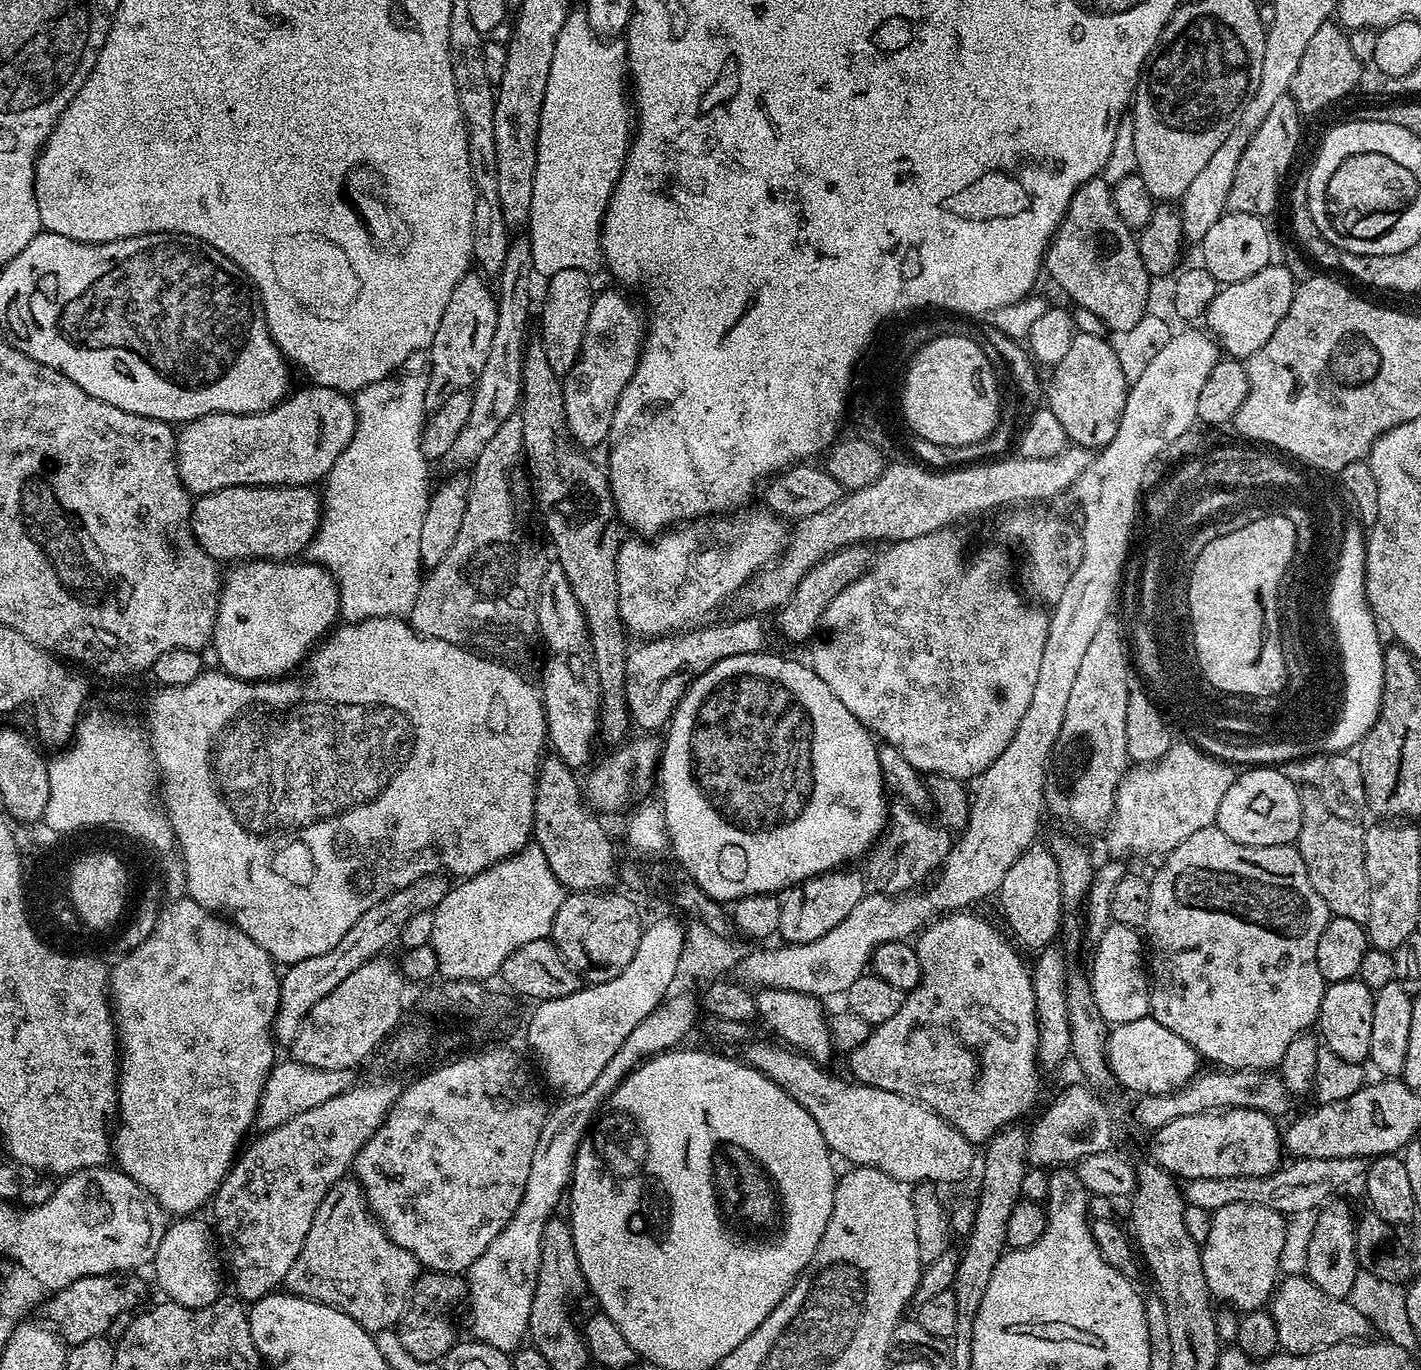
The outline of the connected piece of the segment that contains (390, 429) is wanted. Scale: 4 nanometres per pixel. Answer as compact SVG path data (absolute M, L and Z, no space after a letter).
M401 371L378 382L370 382L370 386L355 392L354 438L350 438L350 446L338 454L338 462L334 462L322 481L320 529L308 544L306 556L311 563L321 564L336 579L340 591L340 615L345 621L411 617L420 593L422 565L418 545L422 517L426 514L430 495L430 464L420 449L420 434L430 412L426 406L427 385L427 375Z

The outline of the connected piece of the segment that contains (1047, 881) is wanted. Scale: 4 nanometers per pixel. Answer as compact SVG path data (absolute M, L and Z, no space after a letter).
M1037 842L1026 849L1018 858L1018 862L1014 862L1010 870L1006 870L1006 878L1002 878L1002 886L998 893L1000 908L1004 911L1005 922L1008 923L1007 931L1016 935L1015 943L1021 949L1043 950L1062 932L1062 917L1066 909L1062 902L1058 866L1052 857L1051 847L1044 845L1043 848L1042 844Z

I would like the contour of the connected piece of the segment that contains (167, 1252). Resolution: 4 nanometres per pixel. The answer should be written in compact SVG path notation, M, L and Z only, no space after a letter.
M176 1218L168 1225L168 1230L158 1246L158 1254L154 1261L156 1268L156 1284L165 1292L167 1299L174 1304L181 1304L187 1308L201 1308L210 1306L221 1299L220 1268L222 1272L222 1256L218 1251L218 1240L210 1227L209 1221L196 1220L200 1218Z

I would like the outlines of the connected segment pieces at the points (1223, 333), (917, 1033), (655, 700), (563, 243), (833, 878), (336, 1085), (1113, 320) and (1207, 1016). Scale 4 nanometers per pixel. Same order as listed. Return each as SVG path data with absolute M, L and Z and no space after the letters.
M1268 263L1265 268L1258 270L1258 274L1242 278L1242 282L1223 285L1217 291L1214 302L1210 302L1206 313L1207 331L1229 357L1247 358L1262 350L1262 346L1270 342L1270 334L1278 330L1278 322L1286 318L1298 280L1292 277L1290 269L1276 263Z
M957 910L933 919L915 937L914 947L917 952L918 962L921 963L921 980L915 989L909 991L903 997L898 1006L898 1011L892 1017L886 1018L886 1022L875 1025L869 1031L866 1042L862 1042L851 1052L847 1053L847 1075L857 1084L874 1086L882 1090L890 1090L899 1096L905 1096L908 1100L916 1100L924 1104L932 1112L937 1112L940 1117L954 1130L958 1130L968 1139L973 1146L983 1146L994 1134L998 1134L1009 1126L1020 1122L1020 1119L1031 1110L1040 1096L1040 1075L1036 1051L1038 1050L1038 1026L1036 1025L1036 999L1034 998L1034 986L1030 975L1029 965L1020 961L1021 953L1011 943L1004 941L1005 933L998 932L992 925L987 924L980 916L971 916L968 910Z
M759 615L740 616L729 624L696 626L679 634L656 636L649 644L640 644L629 651L626 658L624 690L628 711L633 725L640 730L663 729L672 718L684 691L710 666L722 662L722 658L734 658L738 654L754 654L765 651L768 632Z
M569 11L556 39L554 62L550 62L550 78L546 82L546 98L542 102L538 126L538 166L526 228L532 241L532 271L541 278L558 274L558 270L577 268L591 273L592 268L601 267L600 231L604 215L624 169L628 146L634 139L634 112L626 87L628 50L625 41L601 38L591 28L586 12L576 11Z
M837 870L835 872L823 872L821 876L812 876L808 880L803 880L801 884L794 884L780 896L780 913L778 914L778 936L781 941L790 944L805 944L814 942L814 938L822 938L822 934L827 934L829 930L834 930L854 906L866 894L866 876L863 871L848 872L852 870Z
M291 1058L283 1060L272 1065L272 1072L266 1078L266 1086L256 1111L255 1127L260 1128L261 1133L282 1126L299 1112L322 1106L322 1102L350 1090L358 1080L358 1076L355 1076L357 1073L351 1068L311 1068Z
M1103 178L1086 181L1070 198L1070 206L1056 228L1044 258L1043 267L1053 282L1066 292L1073 300L1073 305L1090 310L1090 314L1098 314L1109 333L1126 333L1137 325L1144 314L1149 311L1150 283L1152 277L1142 264L1141 255L1136 245L1137 237L1133 229L1118 218L1118 210L1114 206L1112 185Z
M1215 826L1197 830L1194 834L1190 834L1190 838L1186 838L1186 842L1182 842L1174 849L1173 852L1167 853L1163 857L1164 860L1160 864L1160 869L1150 876L1150 910L1148 911L1148 922L1146 925L1146 952L1150 957L1150 987L1148 990L1148 1007L1152 1019L1162 1022L1162 1026L1166 1026L1166 1030L1170 1030L1170 1034L1178 1034L1178 1038L1182 1038L1188 1043L1196 1053L1198 1053L1205 1061L1208 1060L1209 1065L1219 1066L1224 1070L1272 1070L1282 1062L1282 1054L1286 1054L1290 1042L1294 1042L1294 1038L1305 1035L1309 1031L1308 1028L1317 1023L1320 1018L1320 1007L1322 1006L1322 998L1324 997L1324 989L1326 982L1322 978L1322 970L1318 970L1318 938L1322 938L1322 930L1326 930L1330 919L1330 913L1326 902L1322 902L1322 898L1318 898L1318 890L1314 890L1314 886L1310 886L1310 874L1306 874L1306 862L1302 862L1302 854L1292 844L1283 844L1282 846L1262 846L1255 848L1254 846L1246 846L1234 842L1234 838L1226 838L1226 834L1222 834L1222 830Z

